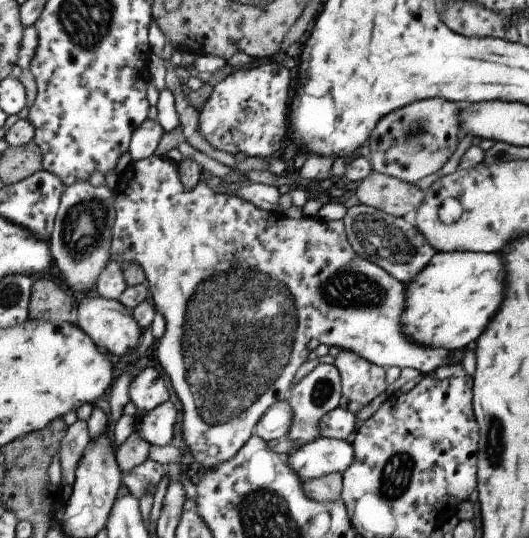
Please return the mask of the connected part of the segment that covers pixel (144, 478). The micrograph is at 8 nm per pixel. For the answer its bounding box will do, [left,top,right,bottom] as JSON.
[123,458,165,499]

